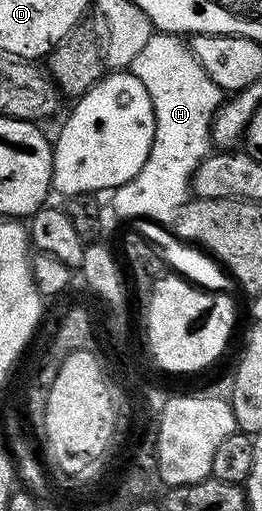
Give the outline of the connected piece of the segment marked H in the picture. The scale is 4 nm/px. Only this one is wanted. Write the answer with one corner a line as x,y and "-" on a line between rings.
152,32
145,48
141,48
141,52
137,52
131,61
129,73
137,76
137,80
145,84
145,92
149,92
155,117
155,143
149,148
145,164
141,164
141,172
137,172
133,180
114,187
112,194
115,195
111,198
111,206
119,218
152,218
155,222
170,223
181,204
192,197
191,178
212,149
211,122
225,101
225,91
201,66
190,45
182,37
166,32

